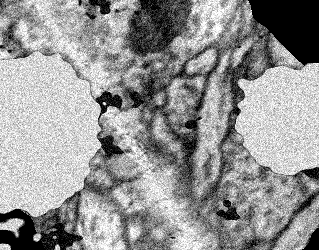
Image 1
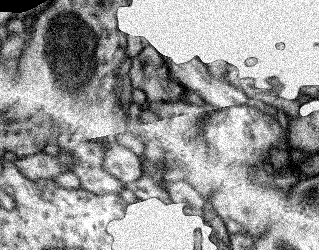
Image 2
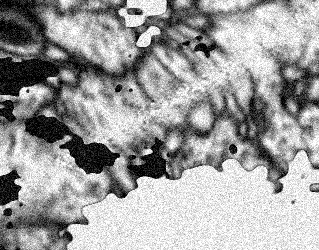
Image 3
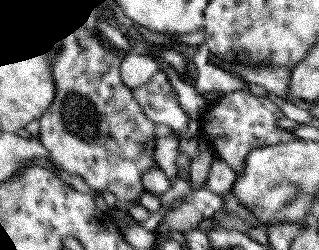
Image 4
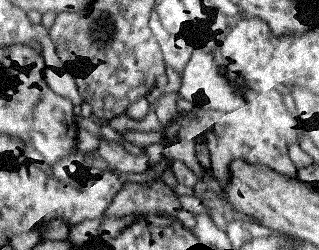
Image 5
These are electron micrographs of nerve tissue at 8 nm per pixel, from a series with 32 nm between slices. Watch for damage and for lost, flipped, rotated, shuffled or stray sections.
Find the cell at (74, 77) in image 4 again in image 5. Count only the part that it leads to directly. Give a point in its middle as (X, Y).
(111, 52)

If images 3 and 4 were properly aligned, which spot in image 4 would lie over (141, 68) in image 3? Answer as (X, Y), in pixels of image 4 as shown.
(228, 178)

